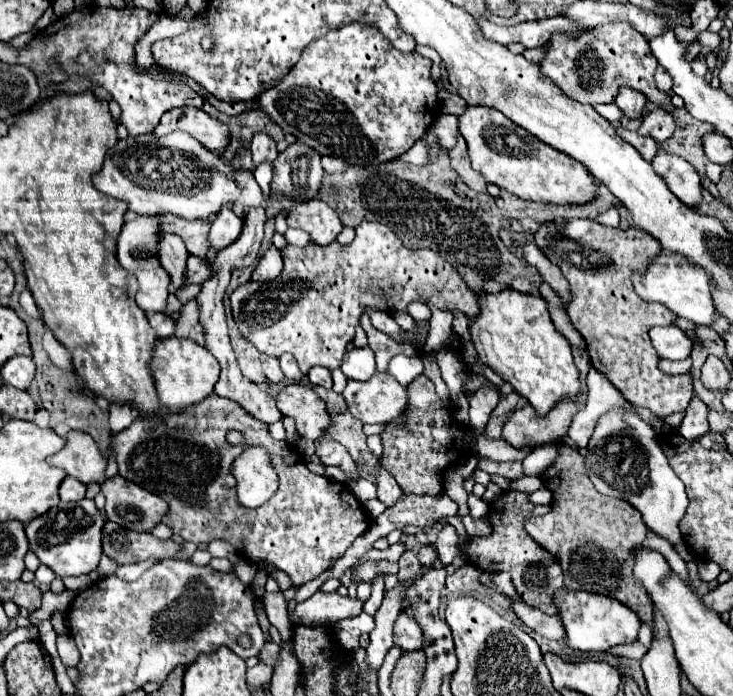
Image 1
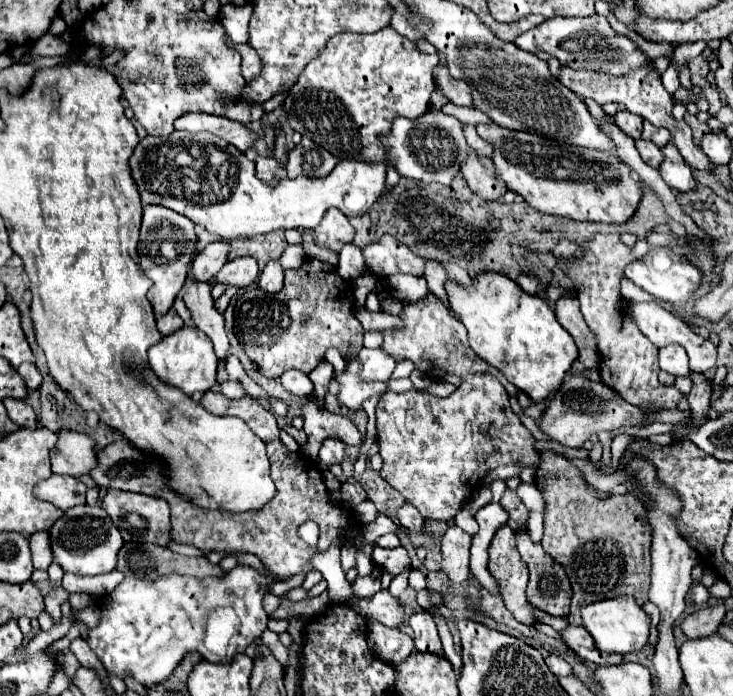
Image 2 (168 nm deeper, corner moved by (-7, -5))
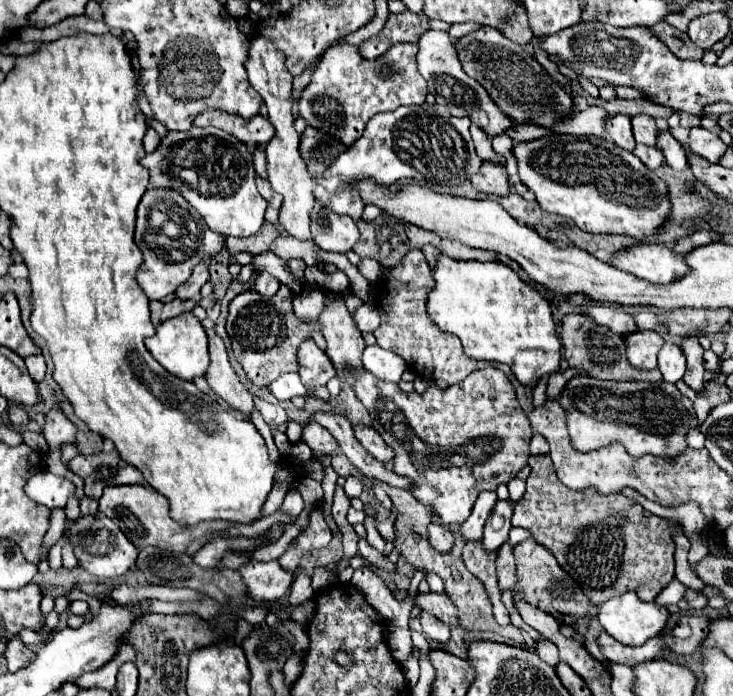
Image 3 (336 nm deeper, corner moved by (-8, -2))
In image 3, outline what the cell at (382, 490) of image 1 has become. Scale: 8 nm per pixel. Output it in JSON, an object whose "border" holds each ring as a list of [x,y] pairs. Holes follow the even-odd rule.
{"border":[[[437,523],[429,525],[429,539],[431,539],[433,547],[441,553],[449,553],[453,549],[453,543],[455,543],[453,533],[449,529],[445,529],[443,525],[437,525]]]}

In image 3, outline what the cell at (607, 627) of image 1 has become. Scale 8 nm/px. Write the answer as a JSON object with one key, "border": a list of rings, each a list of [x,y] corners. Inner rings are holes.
{"border":[[[625,593],[599,605],[599,621],[603,629],[619,643],[643,645],[659,635],[669,619],[667,607],[655,601],[645,603],[637,593]]]}

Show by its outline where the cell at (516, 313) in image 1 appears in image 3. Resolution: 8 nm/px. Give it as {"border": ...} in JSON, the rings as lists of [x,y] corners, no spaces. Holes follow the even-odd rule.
{"border":[[[437,255],[433,279],[435,287],[427,297],[429,319],[443,333],[457,335],[469,357],[513,365],[519,383],[531,383],[559,369],[561,341],[555,333],[551,307],[511,267],[501,261],[453,261]]]}

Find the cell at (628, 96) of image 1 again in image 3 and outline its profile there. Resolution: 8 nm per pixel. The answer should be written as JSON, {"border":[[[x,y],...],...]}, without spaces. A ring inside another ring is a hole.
{"border":[[[627,115],[611,117],[607,121],[607,125],[605,125],[605,133],[607,133],[609,139],[613,139],[625,151],[635,149],[635,139],[633,139],[633,131],[631,131],[631,119]]]}

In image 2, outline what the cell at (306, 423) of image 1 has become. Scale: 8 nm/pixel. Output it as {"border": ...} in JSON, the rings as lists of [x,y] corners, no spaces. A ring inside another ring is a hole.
{"border":[[[310,396],[302,404],[302,418],[304,418],[304,432],[308,434],[308,444],[304,448],[304,454],[312,460],[316,460],[318,450],[326,438],[338,438],[344,444],[352,446],[360,444],[362,440],[362,434],[350,422],[350,418],[328,412],[318,404],[314,396]]]}

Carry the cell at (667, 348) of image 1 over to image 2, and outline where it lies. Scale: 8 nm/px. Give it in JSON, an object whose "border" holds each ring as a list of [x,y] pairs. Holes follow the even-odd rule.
{"border":[[[670,344],[670,346],[660,348],[660,368],[668,374],[674,374],[674,376],[688,376],[690,366],[688,366],[686,350],[678,344]]]}

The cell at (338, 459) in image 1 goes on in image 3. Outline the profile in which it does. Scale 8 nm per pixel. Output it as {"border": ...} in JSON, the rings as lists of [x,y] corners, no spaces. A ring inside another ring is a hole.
{"border":[[[309,421],[307,425],[303,425],[301,441],[303,441],[305,445],[309,445],[311,451],[317,453],[317,455],[319,455],[319,453],[329,455],[329,453],[333,453],[335,447],[337,447],[337,441],[333,439],[333,435],[331,435],[325,427],[321,427],[319,423],[315,423],[315,421]]]}

